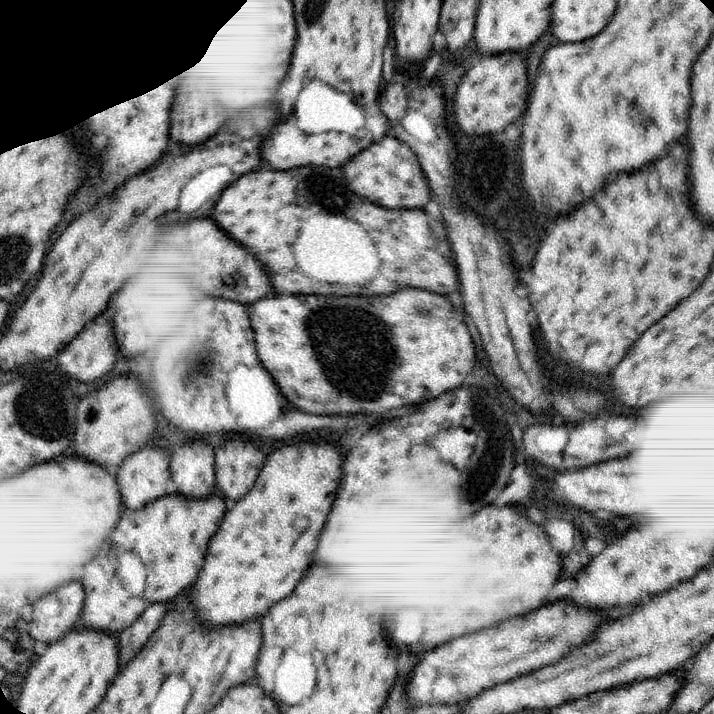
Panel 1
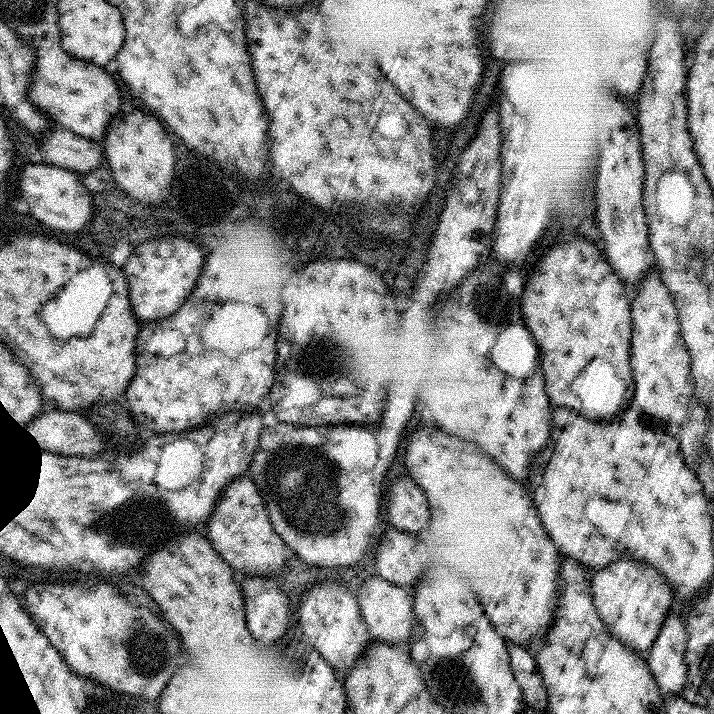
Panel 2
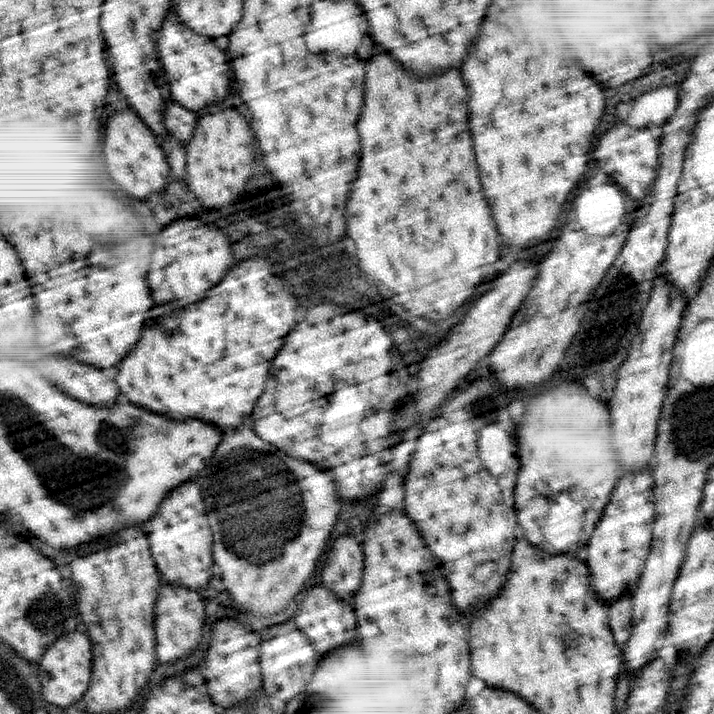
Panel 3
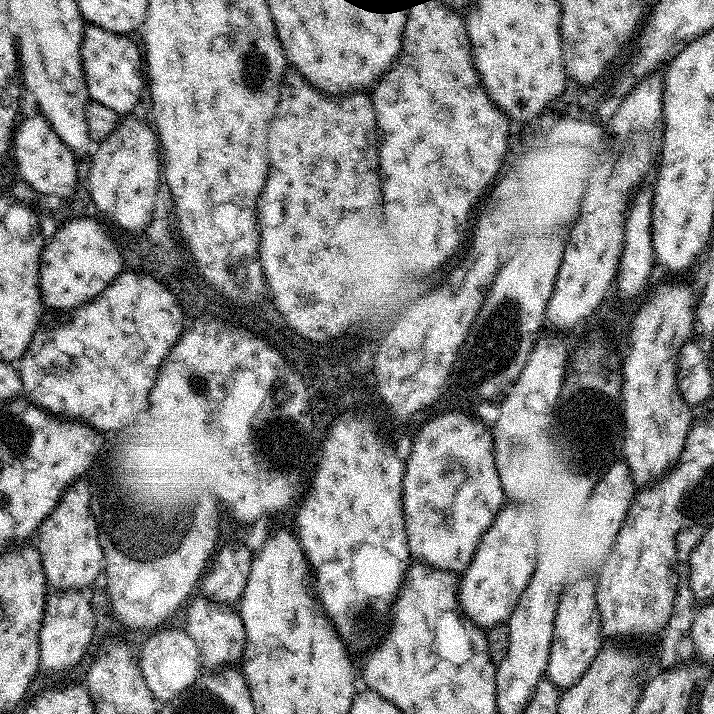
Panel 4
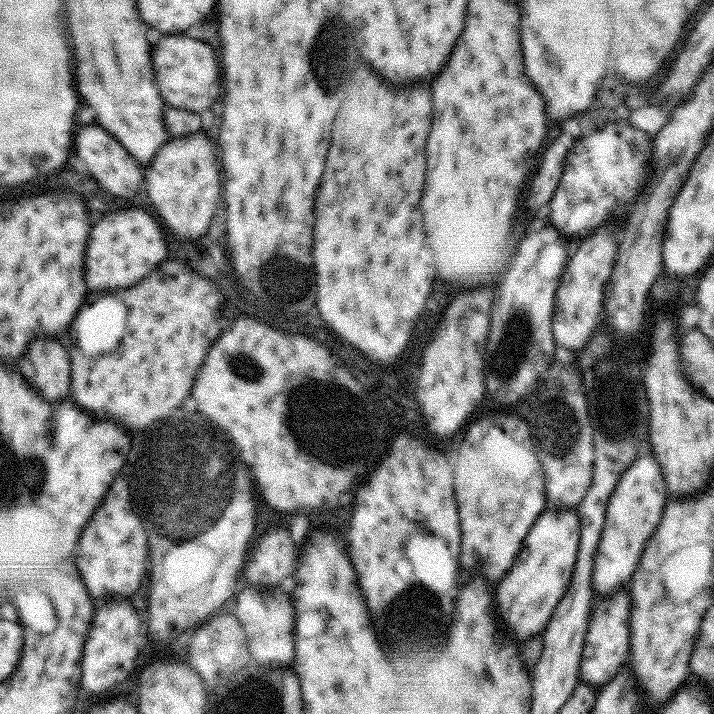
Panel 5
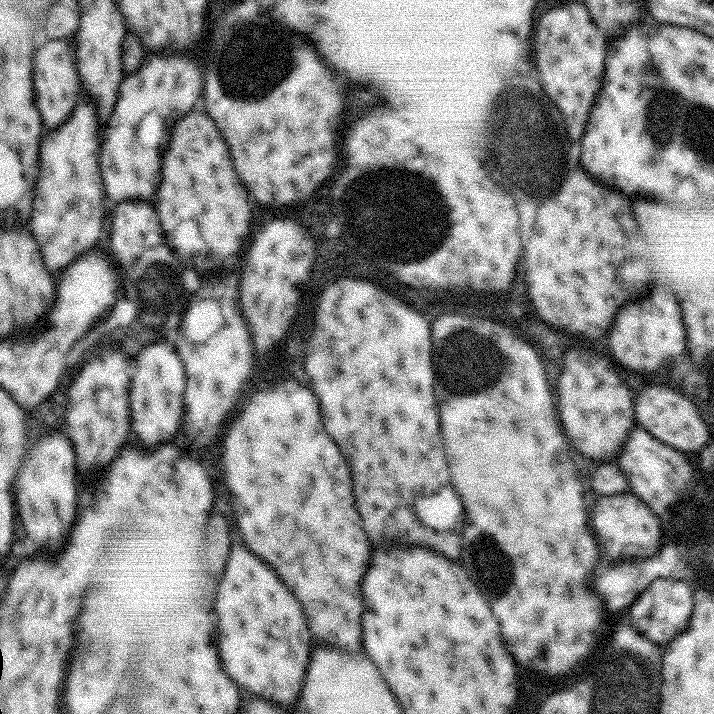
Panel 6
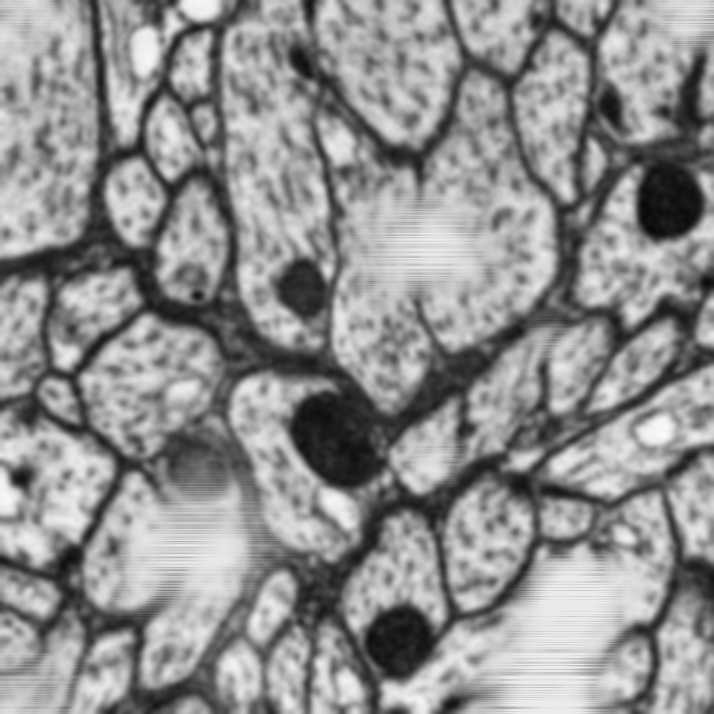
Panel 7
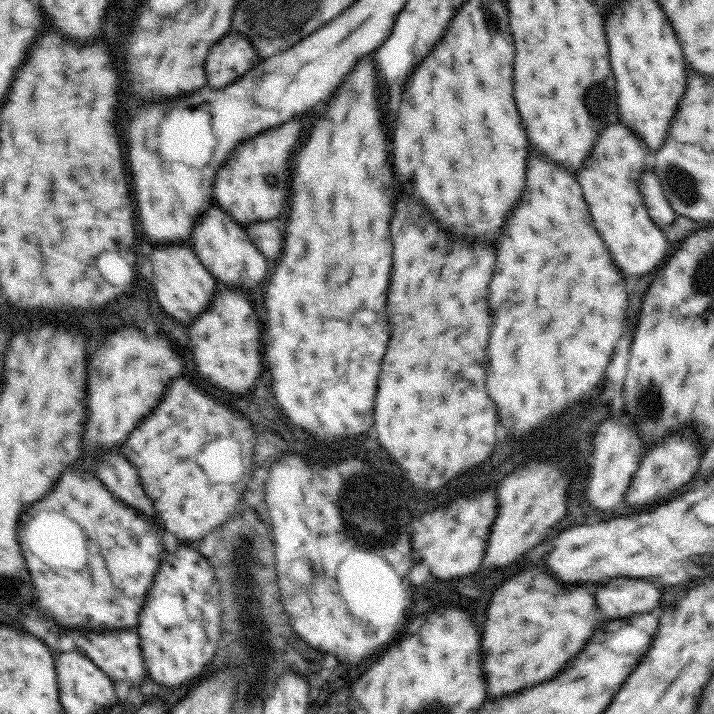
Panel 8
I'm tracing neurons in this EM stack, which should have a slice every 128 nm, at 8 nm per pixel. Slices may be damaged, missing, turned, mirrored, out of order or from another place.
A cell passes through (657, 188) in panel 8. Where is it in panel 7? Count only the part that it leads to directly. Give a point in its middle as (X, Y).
(594, 160)

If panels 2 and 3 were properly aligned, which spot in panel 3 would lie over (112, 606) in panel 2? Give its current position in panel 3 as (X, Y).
(30, 538)

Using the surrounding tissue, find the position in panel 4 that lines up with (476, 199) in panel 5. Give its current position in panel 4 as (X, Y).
(437, 227)

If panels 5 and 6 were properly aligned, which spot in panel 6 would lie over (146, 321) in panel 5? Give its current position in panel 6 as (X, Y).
(592, 296)

